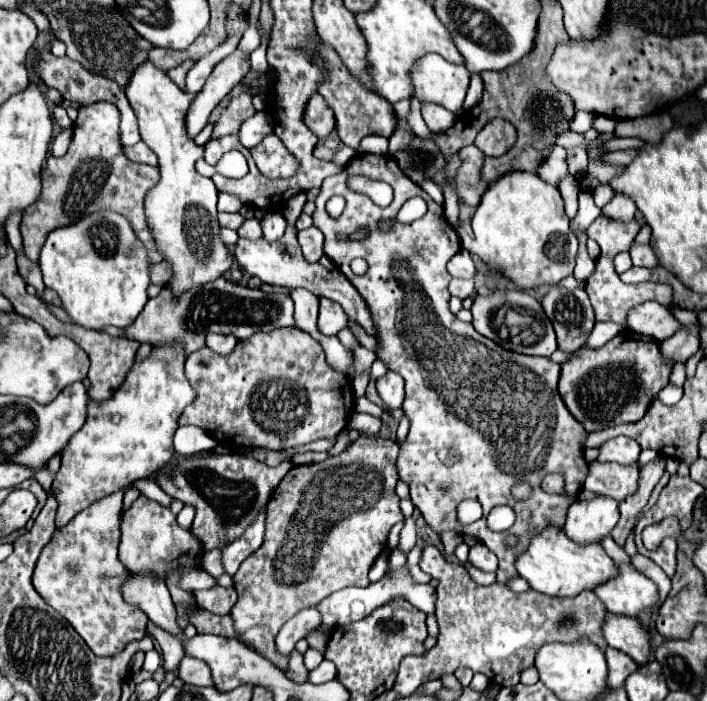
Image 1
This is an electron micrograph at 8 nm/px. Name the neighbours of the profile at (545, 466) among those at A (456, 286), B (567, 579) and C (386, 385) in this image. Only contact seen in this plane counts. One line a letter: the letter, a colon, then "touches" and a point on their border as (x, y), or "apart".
A: touches (448, 287)
B: touches (528, 544)
C: touches (403, 384)

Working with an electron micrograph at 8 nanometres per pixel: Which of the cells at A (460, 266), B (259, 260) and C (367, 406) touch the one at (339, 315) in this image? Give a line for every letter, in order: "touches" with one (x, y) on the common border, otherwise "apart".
A: apart
B: touches (337, 303)
C: apart

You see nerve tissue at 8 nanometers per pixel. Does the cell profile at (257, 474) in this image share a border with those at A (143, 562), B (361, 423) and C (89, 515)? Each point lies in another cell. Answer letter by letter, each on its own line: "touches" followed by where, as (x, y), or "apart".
A: touches (198, 538)
B: apart
C: apart

